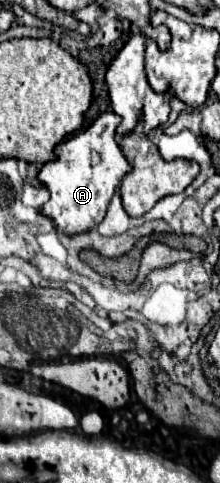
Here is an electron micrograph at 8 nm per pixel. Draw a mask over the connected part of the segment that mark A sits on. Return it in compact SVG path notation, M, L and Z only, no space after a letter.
M113 112L101 114L87 130L75 134L75 138L67 138L55 148L55 160L43 164L39 170L39 184L49 192L49 200L43 204L41 214L53 220L55 230L67 236L83 234L93 230L107 214L111 196L115 188L121 184L123 176L131 170L127 164L119 144L115 142L115 128L121 118Z

